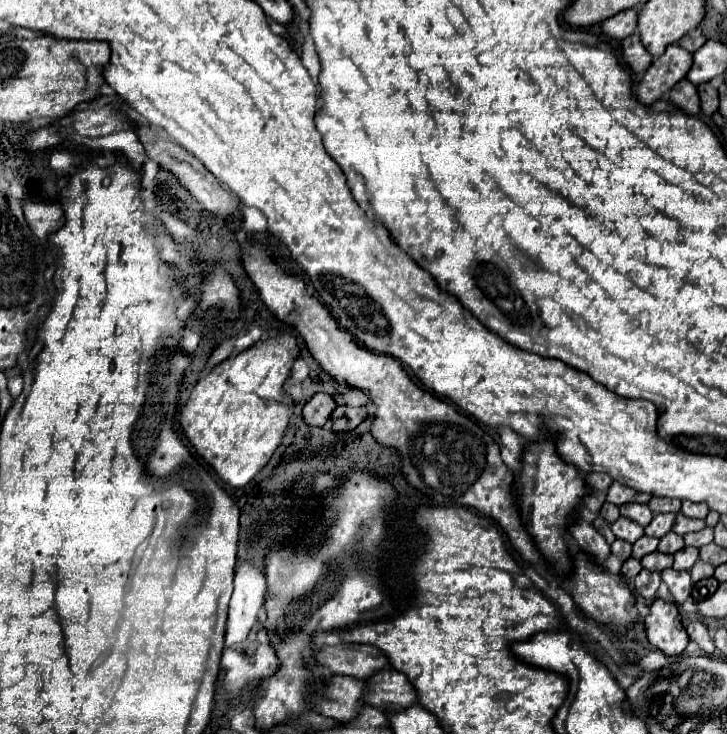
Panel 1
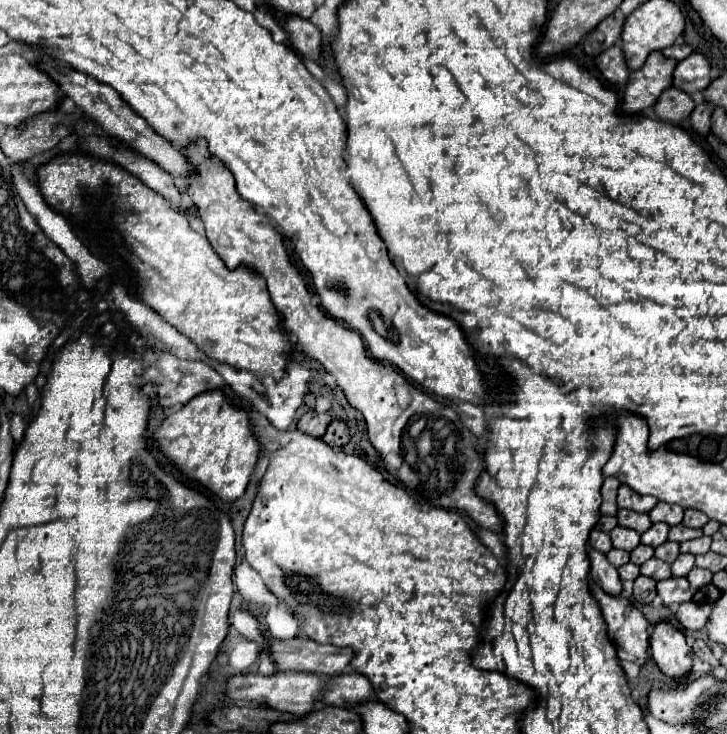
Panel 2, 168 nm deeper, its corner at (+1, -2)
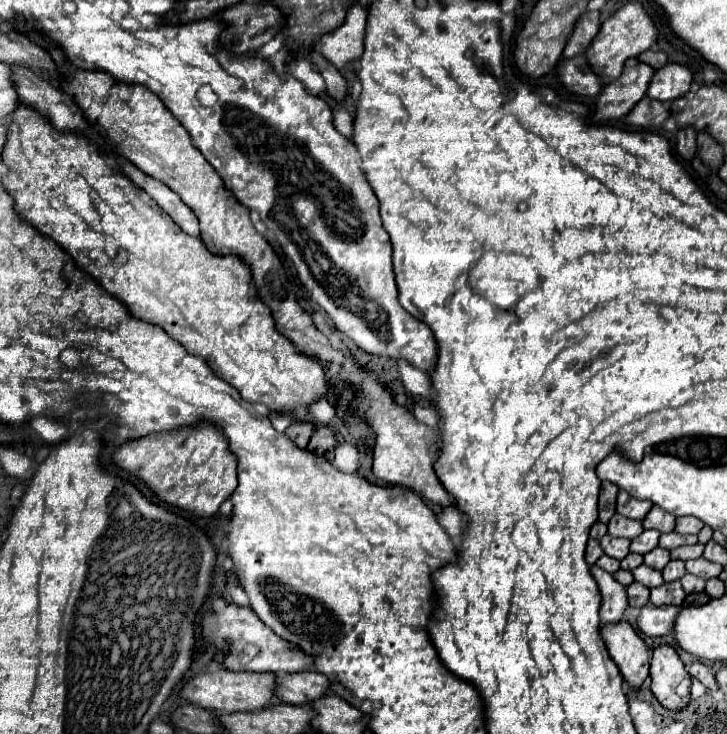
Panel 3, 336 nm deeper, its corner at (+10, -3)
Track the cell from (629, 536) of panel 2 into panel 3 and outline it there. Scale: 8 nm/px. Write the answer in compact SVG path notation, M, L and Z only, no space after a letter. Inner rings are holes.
M605 535L601 539L601 547L605 551L605 555L613 557L613 559L623 559L627 553L629 553L629 539L617 539L617 537L611 537L611 535Z

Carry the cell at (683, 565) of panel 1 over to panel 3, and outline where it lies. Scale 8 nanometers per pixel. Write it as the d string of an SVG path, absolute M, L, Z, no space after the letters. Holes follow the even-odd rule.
M669 561L663 569L663 579L665 583L671 583L671 581L679 581L681 577L685 575L685 563L683 561Z

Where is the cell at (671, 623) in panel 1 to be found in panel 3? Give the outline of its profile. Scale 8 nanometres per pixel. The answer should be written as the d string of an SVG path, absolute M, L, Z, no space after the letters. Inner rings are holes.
M661 645L661 647L657 647L653 651L653 661L651 661L651 691L653 691L653 695L657 697L657 701L665 709L669 709L669 711L681 711L681 709L687 707L689 693L687 693L687 697L681 697L681 693L679 693L681 683L685 683L687 679L689 679L689 673L685 671L685 667L683 667L683 663L681 663L681 659L679 659L679 655L677 655L677 651L673 647Z

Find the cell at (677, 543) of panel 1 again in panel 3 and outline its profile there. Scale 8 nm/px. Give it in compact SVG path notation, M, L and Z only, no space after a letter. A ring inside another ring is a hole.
M655 547L653 551L649 551L649 553L645 555L645 565L653 567L653 569L659 569L659 571L661 571L669 561L671 561L671 559L669 559L669 551L667 551L667 549L661 549L661 547Z

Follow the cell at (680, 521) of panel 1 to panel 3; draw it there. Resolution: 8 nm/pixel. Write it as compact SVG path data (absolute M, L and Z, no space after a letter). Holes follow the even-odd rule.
M665 533L659 539L659 547L663 549L677 549L683 545L695 545L697 543L697 535L679 535L679 533Z

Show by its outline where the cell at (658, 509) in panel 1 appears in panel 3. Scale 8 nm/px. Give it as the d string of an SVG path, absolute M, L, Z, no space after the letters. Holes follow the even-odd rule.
M653 507L643 521L645 529L657 529L661 533L671 533L675 529L675 517L659 507Z

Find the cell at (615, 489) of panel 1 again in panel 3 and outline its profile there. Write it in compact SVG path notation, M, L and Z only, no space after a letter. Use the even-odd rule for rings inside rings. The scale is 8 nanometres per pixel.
M619 491L619 497L617 497L617 513L619 515L643 521L645 513L649 513L651 507L653 507L651 501L639 501L639 499L629 497L629 493L625 493L625 491Z

